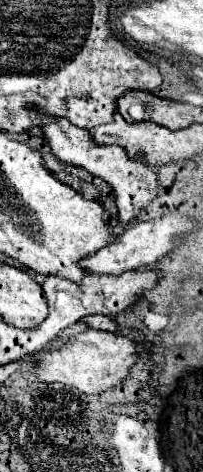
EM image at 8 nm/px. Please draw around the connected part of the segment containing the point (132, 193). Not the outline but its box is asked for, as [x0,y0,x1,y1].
[39,113,157,227]

